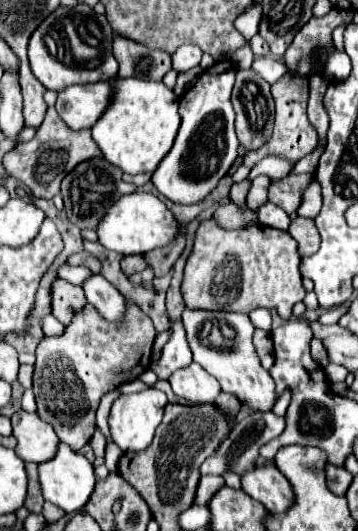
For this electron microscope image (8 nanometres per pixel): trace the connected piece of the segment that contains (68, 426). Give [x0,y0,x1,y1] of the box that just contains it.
[33,302,155,452]

